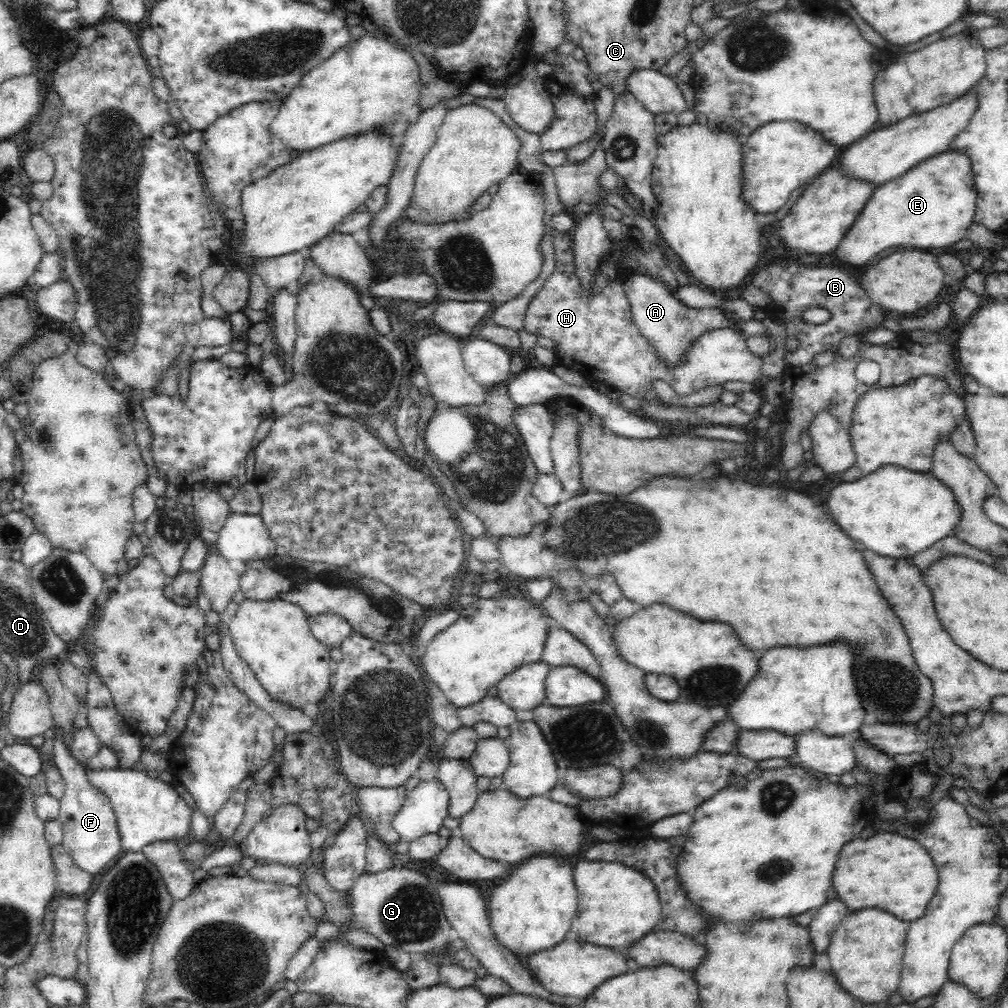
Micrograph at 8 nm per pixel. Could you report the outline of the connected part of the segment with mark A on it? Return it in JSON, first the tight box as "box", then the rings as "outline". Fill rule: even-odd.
{"box":[623,272,728,364],"outline":[[[634,272],[628,276],[624,280],[623,287],[630,301],[638,331],[654,345],[656,354],[668,364],[681,364],[682,356],[686,354],[686,346],[690,346],[690,342],[694,342],[704,332],[728,326],[724,311],[714,307],[700,308],[700,310],[690,308],[670,293],[660,281],[642,273]]]}

